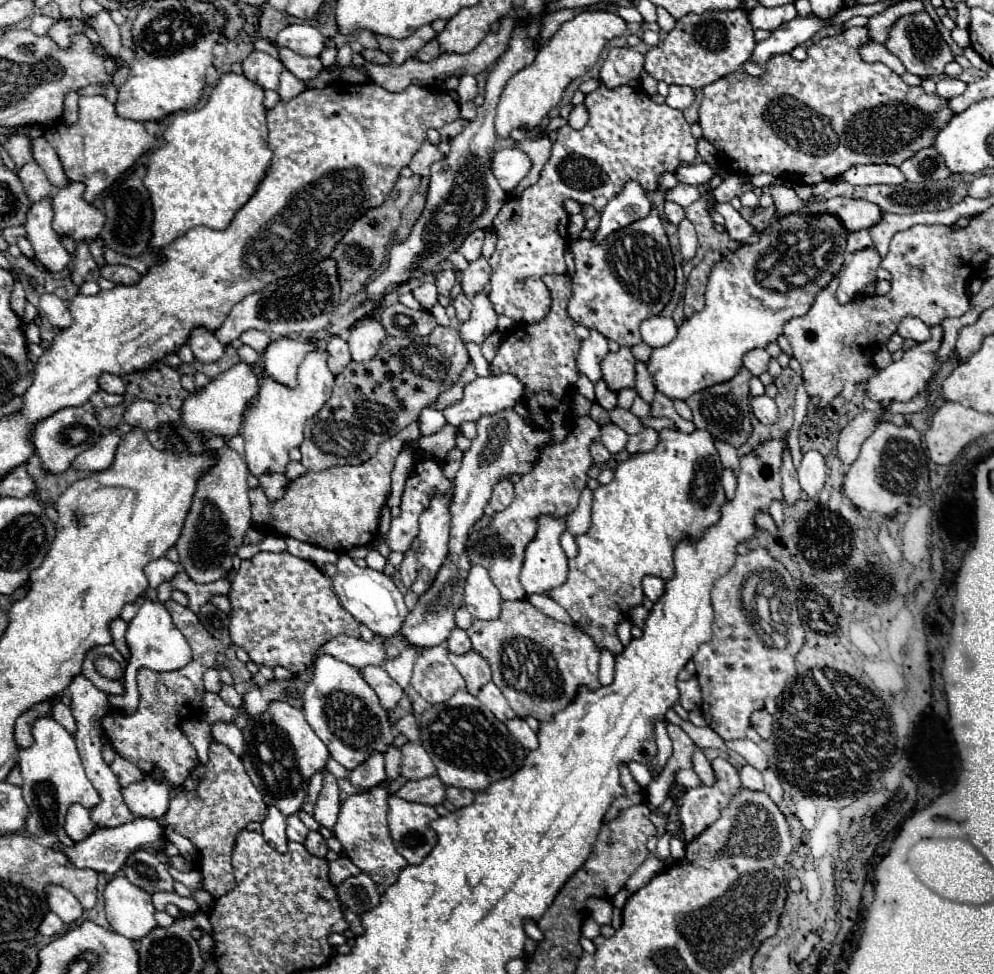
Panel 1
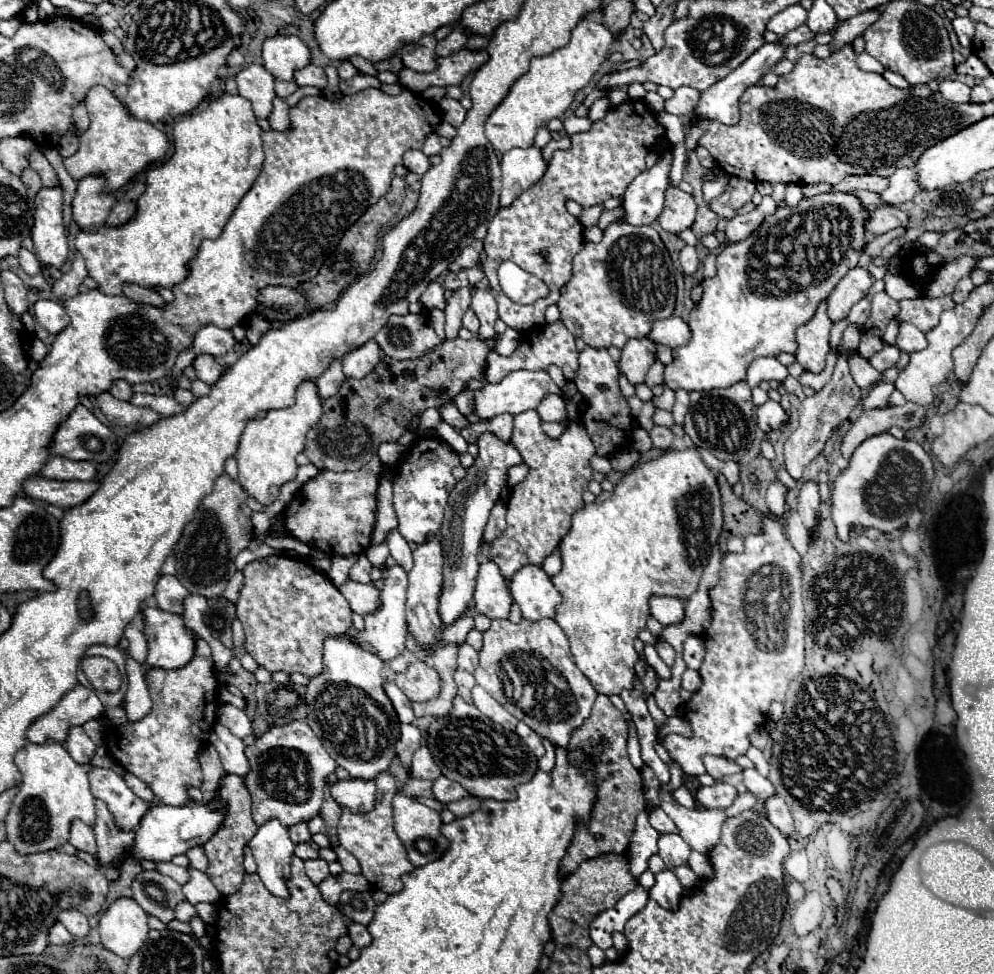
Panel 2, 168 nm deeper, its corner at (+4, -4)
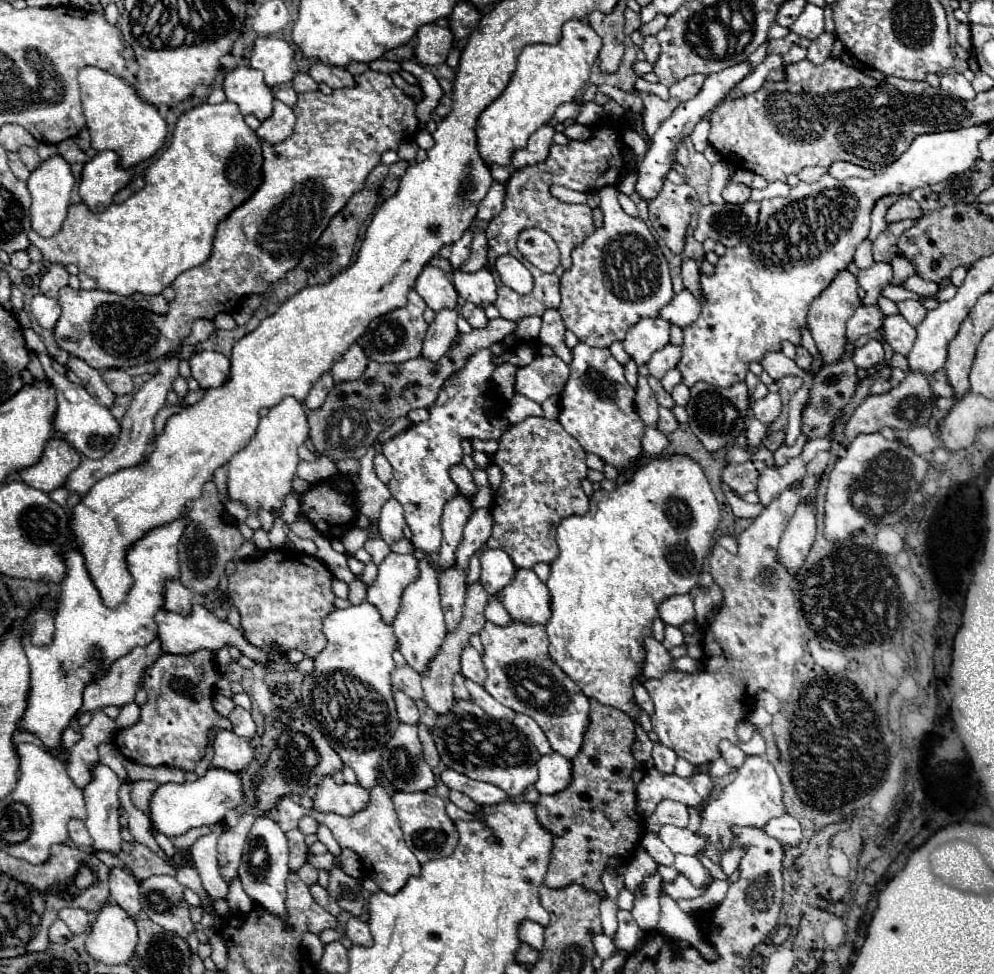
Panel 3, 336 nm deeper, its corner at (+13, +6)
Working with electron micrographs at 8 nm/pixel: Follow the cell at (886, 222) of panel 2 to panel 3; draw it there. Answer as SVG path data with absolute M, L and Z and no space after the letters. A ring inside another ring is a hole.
M907 195L899 197L885 213L885 221L887 223L893 223L893 221L901 221L901 219L919 219L923 213L921 213L921 207L917 201L909 199Z

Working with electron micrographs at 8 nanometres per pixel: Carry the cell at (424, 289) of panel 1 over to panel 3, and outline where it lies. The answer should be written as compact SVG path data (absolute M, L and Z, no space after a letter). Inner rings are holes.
M427 265L415 283L415 291L425 299L427 307L433 311L441 311L445 307L455 307L457 305L457 291L455 287L447 281L445 271Z

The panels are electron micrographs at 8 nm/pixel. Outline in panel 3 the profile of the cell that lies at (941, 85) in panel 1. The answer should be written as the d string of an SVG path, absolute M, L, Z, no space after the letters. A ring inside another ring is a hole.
M943 73L943 75L939 75L939 81L941 81L941 89L955 95L955 97L961 97L961 99L975 97L971 83L961 73Z

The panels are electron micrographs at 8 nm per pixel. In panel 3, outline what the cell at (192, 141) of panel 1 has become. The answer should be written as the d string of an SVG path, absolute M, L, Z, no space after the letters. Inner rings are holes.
M231 101L223 103L203 103L179 115L169 147L163 155L145 171L145 185L141 191L133 193L127 201L119 205L109 205L103 213L89 213L83 203L71 205L63 227L53 239L43 239L35 231L29 231L29 241L39 247L47 261L73 263L79 267L81 289L101 289L119 295L133 295L135 291L145 295L157 295L173 283L173 279L211 255L213 235L217 225L239 207L261 183L261 145L255 131L243 121L239 107ZM241 161L241 173L231 169Z

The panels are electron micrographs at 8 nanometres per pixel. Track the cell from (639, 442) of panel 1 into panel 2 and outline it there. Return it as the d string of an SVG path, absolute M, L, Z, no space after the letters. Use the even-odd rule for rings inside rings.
M654 427L650 431L650 437L654 441L654 447L658 447L658 449L670 449L672 441L674 441L674 433L668 427Z

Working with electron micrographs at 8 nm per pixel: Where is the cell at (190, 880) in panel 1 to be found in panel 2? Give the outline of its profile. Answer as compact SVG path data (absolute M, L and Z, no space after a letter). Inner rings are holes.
M188 867L188 873L190 873L190 881L182 887L184 889L184 895L190 903L218 903L220 899L220 893L218 889L212 885L212 881L208 879L206 873L194 869L194 867Z

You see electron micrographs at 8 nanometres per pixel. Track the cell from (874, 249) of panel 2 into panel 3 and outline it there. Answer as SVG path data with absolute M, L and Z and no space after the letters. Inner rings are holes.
M865 239L865 241L857 247L855 263L857 263L859 269L867 269L867 267L871 267L871 265L875 263L873 257L871 257L871 241L869 241L869 239Z

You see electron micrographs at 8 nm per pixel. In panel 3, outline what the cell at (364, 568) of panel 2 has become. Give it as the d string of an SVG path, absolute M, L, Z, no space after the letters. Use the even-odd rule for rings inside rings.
M323 535L315 537L313 541L315 541L315 545L317 545L317 555L315 555L315 557L321 559L321 563L325 563L325 567L329 567L329 571L331 571L337 579L341 579L341 581L345 581L345 583L351 583L351 581L355 579L355 575L353 575L351 569L349 569L347 557L345 557L343 553L333 551L331 545L329 545L329 539L325 539Z

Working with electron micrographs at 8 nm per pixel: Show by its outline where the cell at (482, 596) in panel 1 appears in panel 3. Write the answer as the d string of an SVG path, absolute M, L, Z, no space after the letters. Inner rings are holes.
M483 549L479 555L481 561L481 585L489 595L499 595L511 581L515 565L509 555L501 549Z

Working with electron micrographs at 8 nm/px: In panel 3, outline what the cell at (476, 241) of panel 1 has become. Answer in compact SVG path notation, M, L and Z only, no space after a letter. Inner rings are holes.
M465 231L463 237L461 237L459 241L455 241L451 247L453 247L453 249L451 249L449 261L451 261L453 267L461 267L461 263L463 263L463 261L469 257L469 253L471 253L471 231Z

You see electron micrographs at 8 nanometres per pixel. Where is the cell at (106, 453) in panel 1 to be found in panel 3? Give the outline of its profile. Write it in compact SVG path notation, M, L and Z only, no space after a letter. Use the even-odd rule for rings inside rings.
M55 437L47 443L39 463L19 471L19 475L27 485L41 489L45 493L51 493L53 489L57 489L65 483L67 475L73 469L77 469L79 463L81 463L81 453L77 453L63 439Z

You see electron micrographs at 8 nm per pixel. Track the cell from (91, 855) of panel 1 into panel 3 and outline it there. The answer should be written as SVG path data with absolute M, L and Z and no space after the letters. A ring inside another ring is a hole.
M209 767L203 777L199 777L193 783L165 783L155 789L149 801L149 821L151 821L151 833L163 833L165 837L177 837L187 833L193 827L211 827L215 823L221 823L225 813L229 809L235 809L243 803L243 791L241 791L241 779L237 773L221 771L215 767Z

